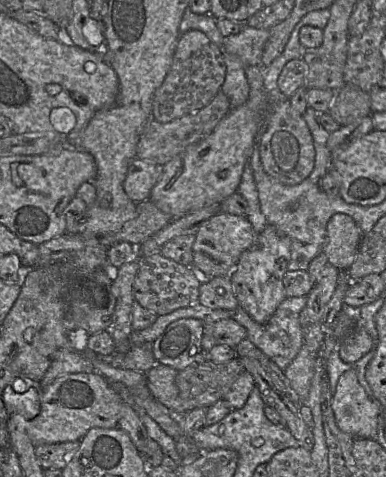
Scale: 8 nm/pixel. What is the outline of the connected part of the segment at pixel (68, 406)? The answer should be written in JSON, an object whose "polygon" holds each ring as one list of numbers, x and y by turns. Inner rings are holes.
{"polygon":[[69,373,43,387,40,412,27,423,27,432,34,445,80,441,92,428,118,427,122,407,120,396,106,379,96,373]]}

